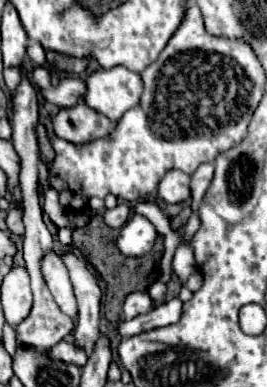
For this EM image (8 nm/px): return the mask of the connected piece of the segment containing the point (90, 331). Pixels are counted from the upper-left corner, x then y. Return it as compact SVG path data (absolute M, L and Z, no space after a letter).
M64 252L62 260L70 270L70 280L74 284L78 300L78 318L76 318L76 328L72 332L74 344L90 354L100 336L98 320L100 320L102 292L98 288L97 276L88 270L88 264L84 260L76 258L72 252Z

